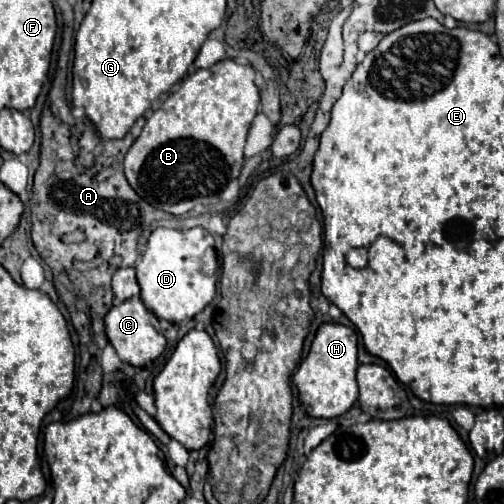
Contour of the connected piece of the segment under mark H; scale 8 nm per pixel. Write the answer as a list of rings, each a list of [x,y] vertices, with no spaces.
[[[323,324],[319,326],[309,354],[301,360],[293,374],[293,384],[299,390],[299,400],[305,406],[307,414],[313,418],[337,418],[345,414],[353,402],[357,400],[357,382],[355,382],[355,372],[357,372],[357,334],[353,328],[343,326],[343,324]]]

